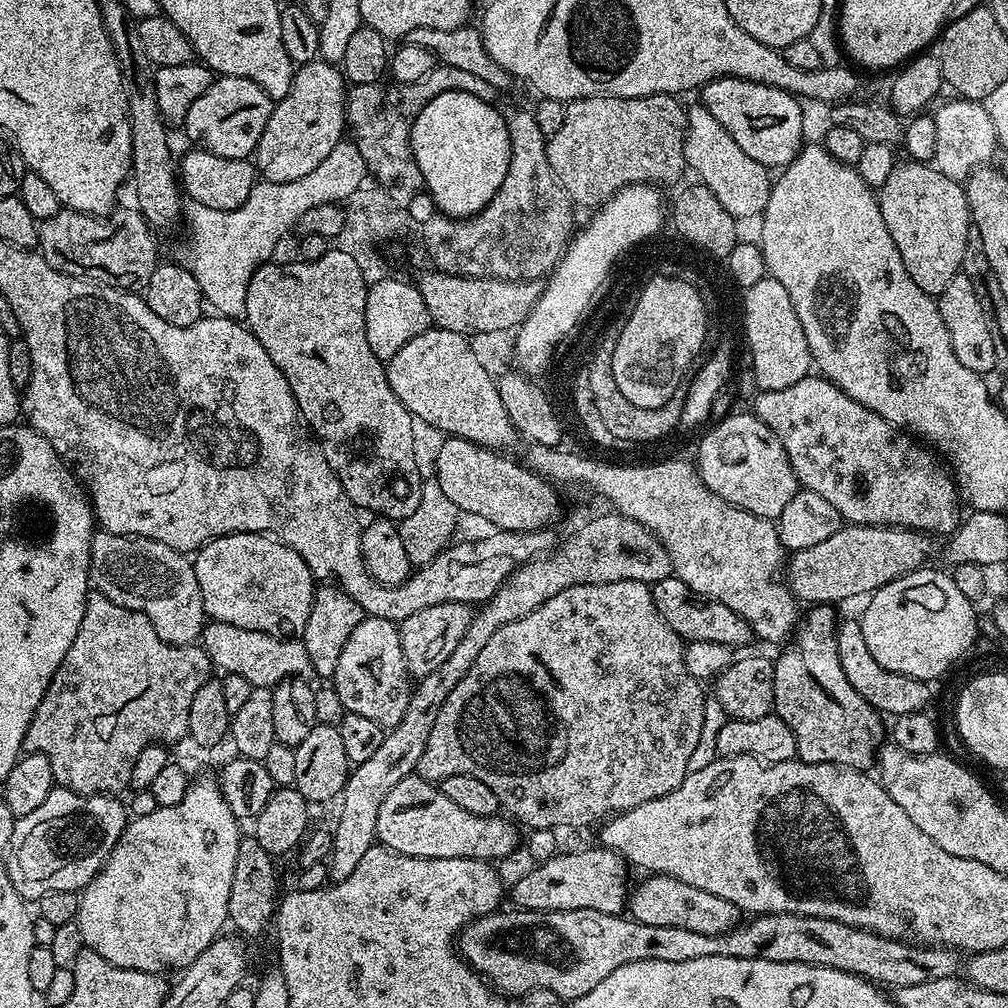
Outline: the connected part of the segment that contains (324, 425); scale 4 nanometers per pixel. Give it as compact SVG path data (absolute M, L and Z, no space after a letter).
M333 250L322 254L322 258L317 260L297 259L296 264L276 264L269 262L261 264L254 270L250 278L250 286L246 290L246 327L262 342L266 354L270 354L270 362L282 370L286 382L290 382L290 390L296 396L296 401L300 407L301 417L306 421L311 433L316 437L320 448L324 451L326 462L335 470L338 482L342 482L342 490L346 490L348 497L357 509L368 512L376 512L377 517L393 522L401 522L410 518L417 510L418 504L422 502L422 475L420 476L420 464L416 461L416 436L412 433L412 424L414 417L408 413L406 406L398 402L398 398L390 390L388 381L388 369L385 361L379 360L370 350L370 342L366 342L366 294L368 286L363 281L362 271L358 268L356 262L349 255Z

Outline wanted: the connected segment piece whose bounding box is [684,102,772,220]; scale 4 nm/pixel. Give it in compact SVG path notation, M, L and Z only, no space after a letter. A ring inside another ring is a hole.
M703 103L690 104L686 111L688 130L685 132L684 159L687 167L698 174L697 179L714 192L718 202L731 216L738 220L759 217L771 192L772 176L769 169L750 158Z

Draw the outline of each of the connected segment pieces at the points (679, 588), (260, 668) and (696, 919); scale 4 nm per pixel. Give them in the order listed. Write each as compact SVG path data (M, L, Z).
M675 574L662 578L651 585L654 606L662 618L684 640L698 642L722 642L722 646L730 646L733 650L740 650L747 640L753 639L752 628L730 606L722 606L722 602L699 596L686 582L682 582Z
M209 621L201 632L200 644L217 669L222 668L226 674L241 674L255 688L273 688L282 680L292 676L307 677L312 672L309 654L298 638L268 635L264 631Z
M648 874L643 878L645 880L636 889L631 889L626 908L631 919L646 926L679 926L681 930L713 936L729 932L741 923L741 909L736 908L734 902L726 902L726 898L718 898L718 894L706 894L706 890L698 890L673 876Z

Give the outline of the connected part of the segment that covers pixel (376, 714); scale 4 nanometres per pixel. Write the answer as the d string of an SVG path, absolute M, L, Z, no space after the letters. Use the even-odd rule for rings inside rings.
M367 616L354 628L332 677L332 687L347 712L362 714L389 730L402 722L412 689L412 677L408 672L399 627L388 619Z

